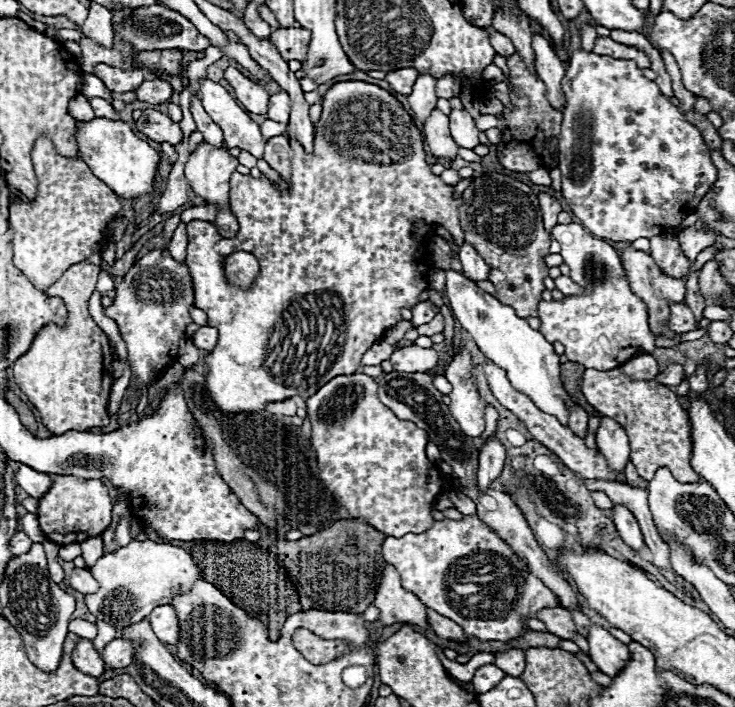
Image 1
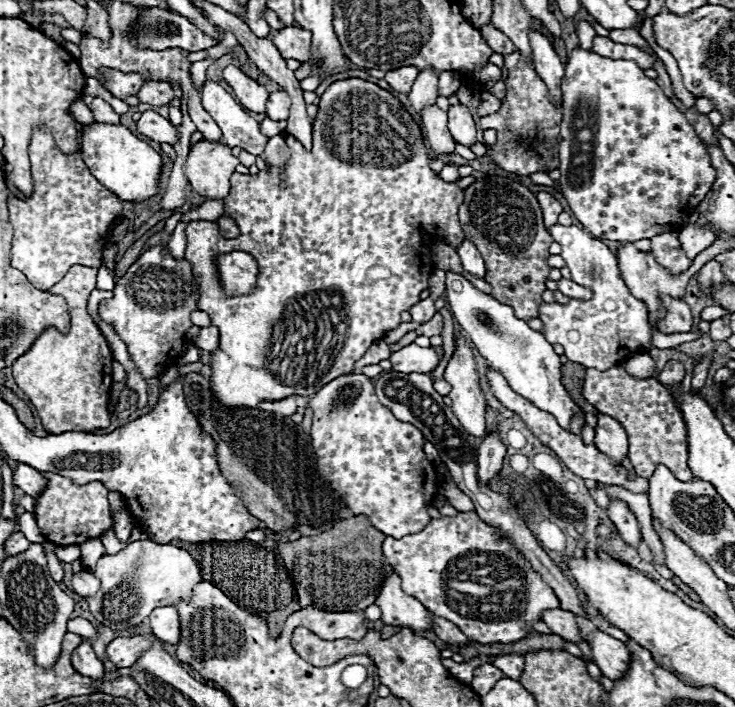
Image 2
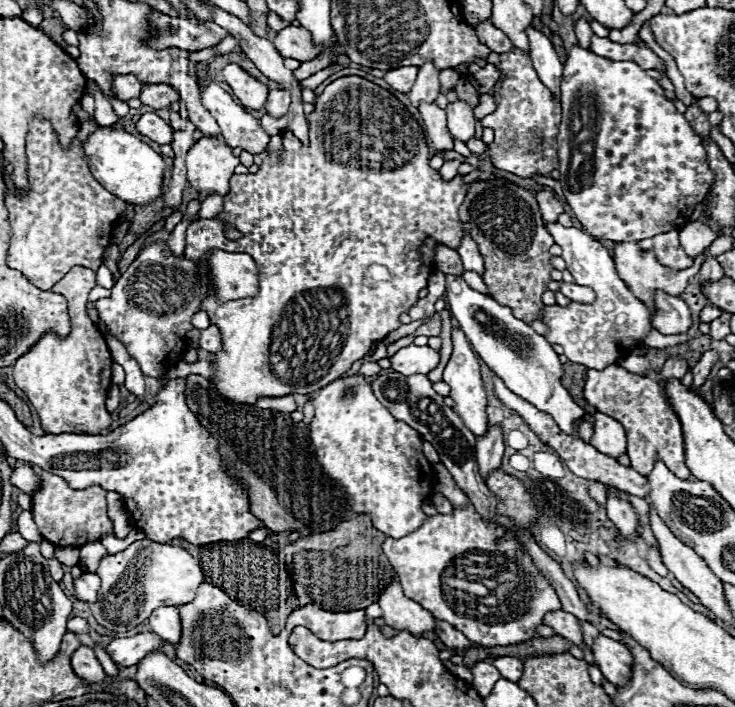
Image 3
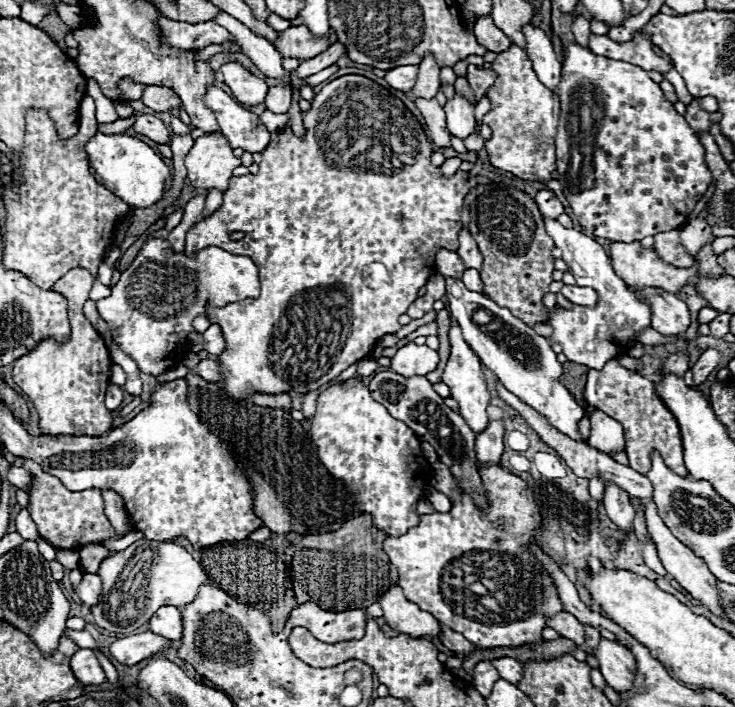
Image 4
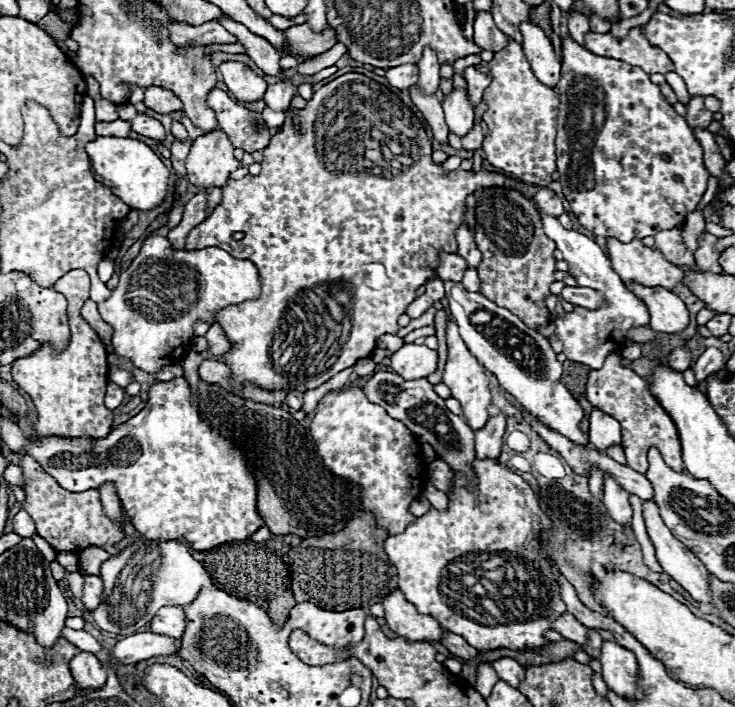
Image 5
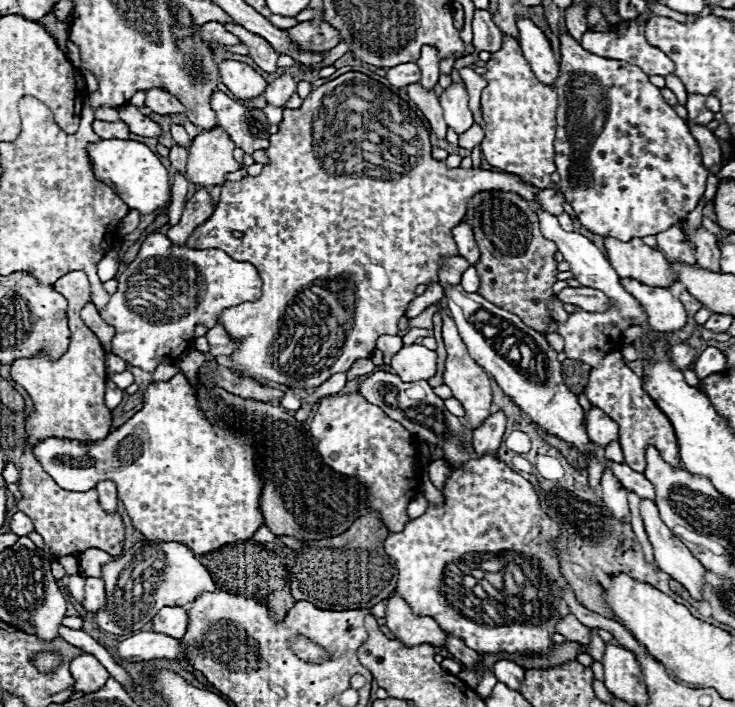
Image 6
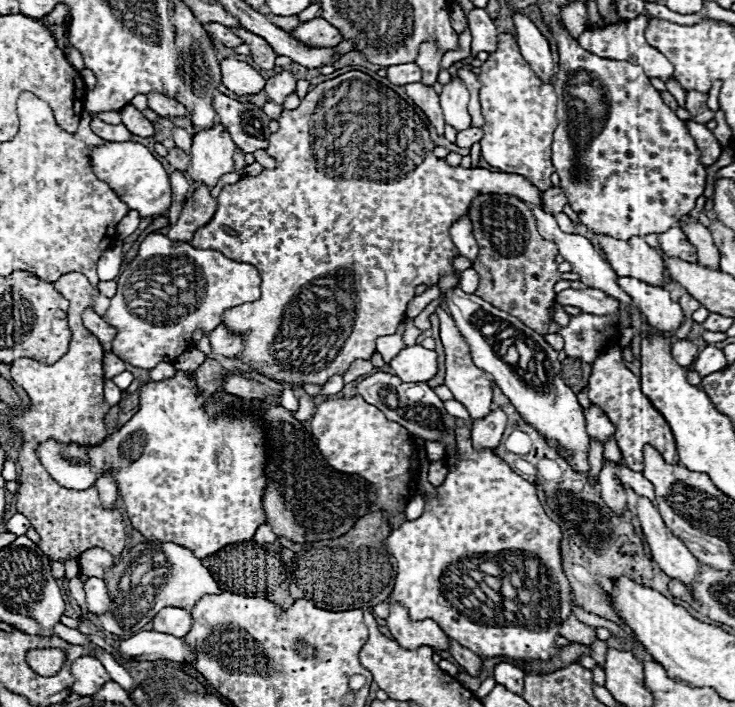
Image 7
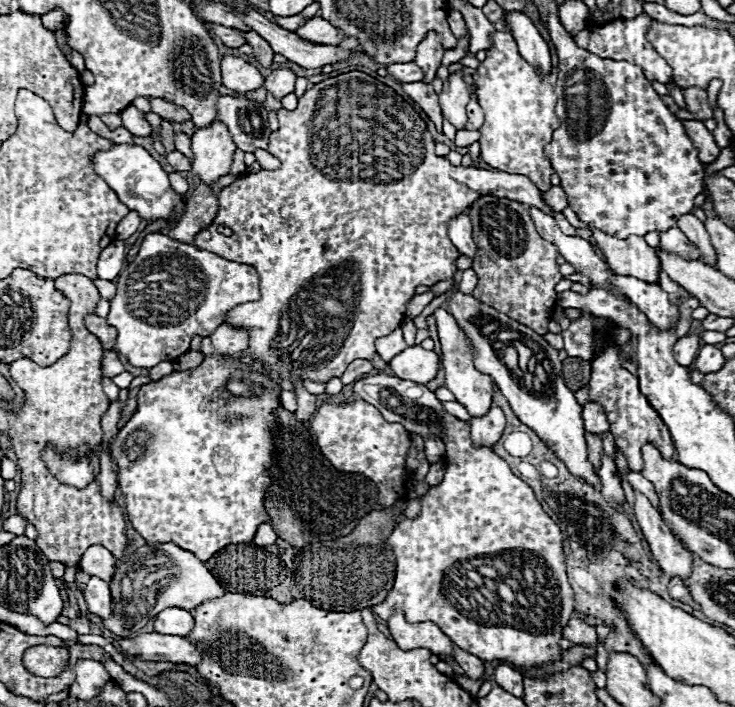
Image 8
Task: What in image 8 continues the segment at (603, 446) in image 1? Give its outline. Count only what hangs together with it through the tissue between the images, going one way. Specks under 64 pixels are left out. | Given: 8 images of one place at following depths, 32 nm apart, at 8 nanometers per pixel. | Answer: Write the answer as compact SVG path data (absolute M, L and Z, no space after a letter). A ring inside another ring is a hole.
M596 402L586 404L582 410L582 418L584 418L584 428L588 434L596 434L602 438L606 432L610 432L610 424L608 424L606 414L602 412L600 404L596 404Z

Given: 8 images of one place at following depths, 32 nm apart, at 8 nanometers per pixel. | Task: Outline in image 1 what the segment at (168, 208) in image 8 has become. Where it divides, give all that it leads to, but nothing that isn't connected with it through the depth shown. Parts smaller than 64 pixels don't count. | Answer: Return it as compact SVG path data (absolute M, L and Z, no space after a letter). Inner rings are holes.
M92 118L90 122L76 122L74 138L78 142L80 158L92 168L96 178L110 186L122 198L136 198L154 192L154 176L160 154L144 140L140 140L128 122Z

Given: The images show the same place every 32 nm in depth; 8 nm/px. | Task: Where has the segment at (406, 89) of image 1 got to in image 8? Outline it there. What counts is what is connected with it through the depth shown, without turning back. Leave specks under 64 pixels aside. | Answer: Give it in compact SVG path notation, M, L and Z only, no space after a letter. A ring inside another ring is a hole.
M406 62L406 64L390 64L388 66L388 74L394 82L404 84L404 82L420 82L424 78L424 72L414 64L414 62Z

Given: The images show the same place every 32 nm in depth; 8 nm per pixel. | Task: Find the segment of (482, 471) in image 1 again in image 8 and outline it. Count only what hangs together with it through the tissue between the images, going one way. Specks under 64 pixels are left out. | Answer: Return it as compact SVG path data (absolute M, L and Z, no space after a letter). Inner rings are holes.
M490 408L488 414L480 416L480 418L472 418L470 420L472 426L472 440L474 444L486 444L486 446L494 446L506 426L506 416L500 408Z

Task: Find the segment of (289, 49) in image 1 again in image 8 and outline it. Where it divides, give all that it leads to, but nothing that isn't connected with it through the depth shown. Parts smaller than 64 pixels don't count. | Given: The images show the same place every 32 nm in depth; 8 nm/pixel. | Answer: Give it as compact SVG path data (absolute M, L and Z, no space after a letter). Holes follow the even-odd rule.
M320 16L308 20L306 24L302 24L302 28L296 28L294 34L302 36L302 40L314 40L314 44L334 44L334 46L338 46L344 40L344 34Z

